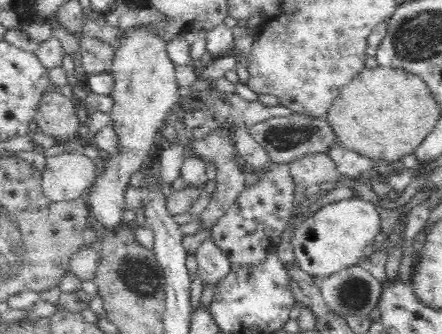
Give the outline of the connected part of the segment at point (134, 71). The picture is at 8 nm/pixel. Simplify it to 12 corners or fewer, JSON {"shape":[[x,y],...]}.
{"shape":[[129,31],[115,50],[116,151],[85,194],[106,230],[181,100],[167,42]]}

